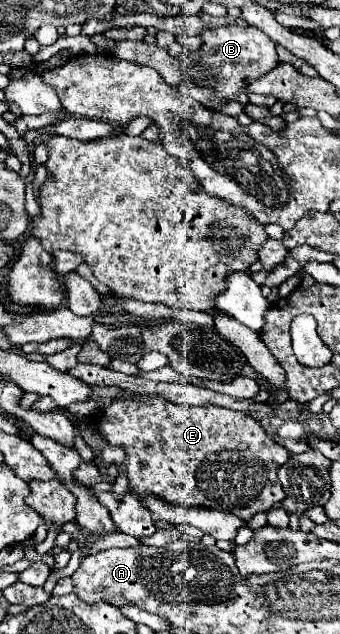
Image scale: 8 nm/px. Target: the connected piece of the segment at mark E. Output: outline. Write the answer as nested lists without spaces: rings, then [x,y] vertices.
[[[139,395],[141,397],[141,403],[135,403],[135,401],[129,401],[127,397],[121,397],[121,401],[113,401],[99,417],[93,419],[93,427],[111,443],[111,445],[125,445],[127,453],[129,453],[129,459],[127,459],[127,477],[129,477],[129,491],[133,491],[135,495],[143,497],[147,493],[155,493],[155,495],[161,495],[163,499],[167,499],[169,503],[179,503],[183,507],[209,507],[209,509],[215,509],[215,511],[229,511],[241,519],[249,519],[253,517],[255,513],[261,513],[261,511],[269,511],[273,505],[281,503],[285,499],[285,493],[281,489],[281,483],[277,479],[277,469],[289,459],[289,451],[275,443],[261,427],[259,423],[245,415],[245,413],[239,413],[239,411],[231,411],[231,409],[225,409],[225,407],[215,407],[215,405],[201,405],[201,407],[193,407],[193,405],[175,405],[175,403],[169,403],[161,397],[149,397],[149,395]]]

